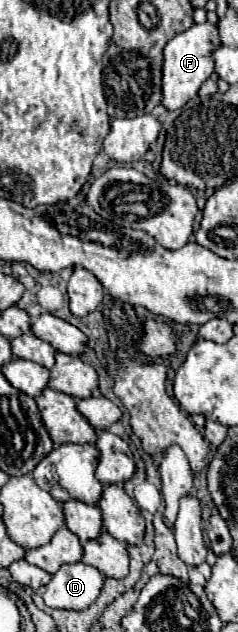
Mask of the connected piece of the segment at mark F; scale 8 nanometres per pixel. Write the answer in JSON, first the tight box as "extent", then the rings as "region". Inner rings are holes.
{"extent":[162,23,220,111],"region":[[[200,23],[192,25],[184,33],[170,39],[164,47],[164,67],[162,67],[162,103],[168,111],[184,107],[200,89],[200,85],[214,73],[214,59],[212,51],[218,49],[220,35],[218,25],[214,23]]]}

